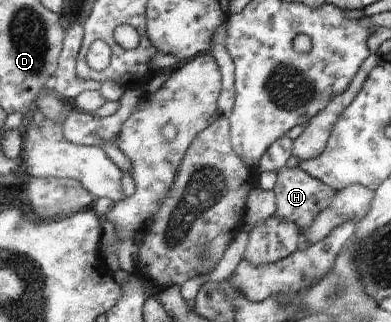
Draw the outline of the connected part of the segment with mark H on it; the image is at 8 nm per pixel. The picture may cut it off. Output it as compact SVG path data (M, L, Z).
M299 167L280 169L272 191L276 195L274 216L294 223L300 233L310 226L320 211L329 207L337 193Z

